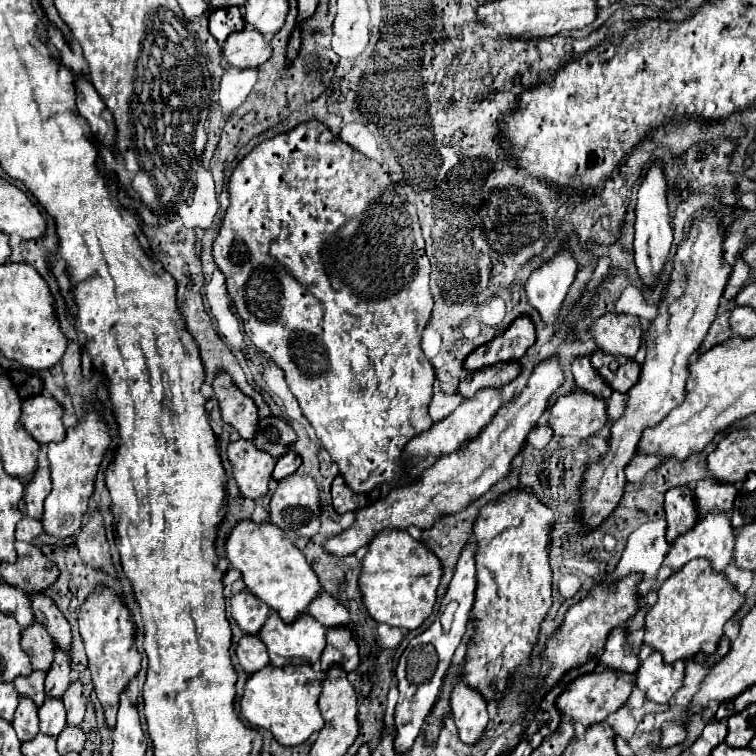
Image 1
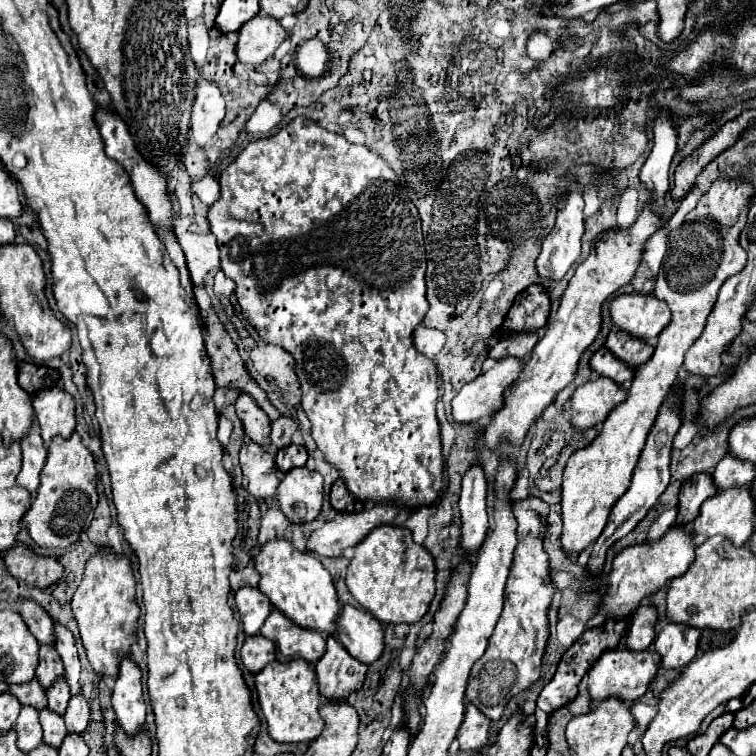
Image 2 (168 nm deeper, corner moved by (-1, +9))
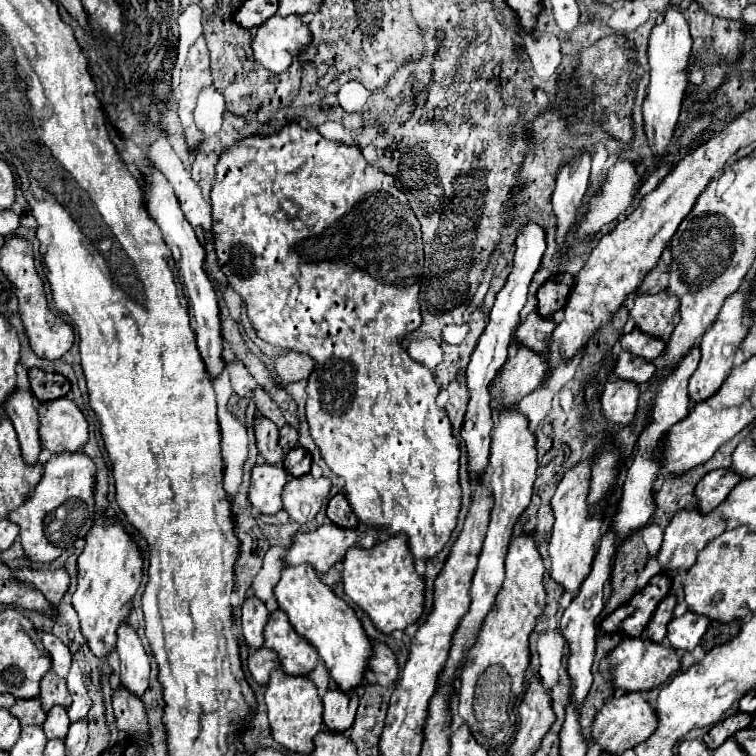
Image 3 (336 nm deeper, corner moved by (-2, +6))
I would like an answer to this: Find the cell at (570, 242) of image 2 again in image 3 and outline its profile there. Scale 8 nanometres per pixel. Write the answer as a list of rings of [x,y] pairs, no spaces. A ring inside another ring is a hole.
[[[583,152],[573,156],[557,174],[557,186],[553,192],[553,212],[557,216],[557,242],[563,246],[569,228],[577,218],[577,208],[589,186],[591,154]]]

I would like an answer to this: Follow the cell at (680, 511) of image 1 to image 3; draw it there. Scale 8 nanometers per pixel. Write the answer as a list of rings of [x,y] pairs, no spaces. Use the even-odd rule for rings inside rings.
[[[721,468],[721,470],[713,470],[709,472],[695,490],[695,496],[699,498],[697,508],[703,514],[713,512],[733,490],[733,486],[737,486],[737,482],[741,480],[741,476],[737,472],[733,472],[731,468]]]

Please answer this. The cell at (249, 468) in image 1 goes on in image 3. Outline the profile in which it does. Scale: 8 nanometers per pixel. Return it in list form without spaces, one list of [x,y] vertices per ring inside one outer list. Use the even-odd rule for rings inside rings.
[[[257,464],[251,470],[249,502],[259,514],[277,514],[283,508],[281,492],[287,484],[287,472],[283,466]]]

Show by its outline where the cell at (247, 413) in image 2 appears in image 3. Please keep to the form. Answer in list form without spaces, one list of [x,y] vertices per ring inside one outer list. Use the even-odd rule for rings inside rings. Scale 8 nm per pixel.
[[[265,416],[255,418],[255,436],[259,454],[267,464],[279,464],[285,458],[283,448],[279,446],[279,428]]]

